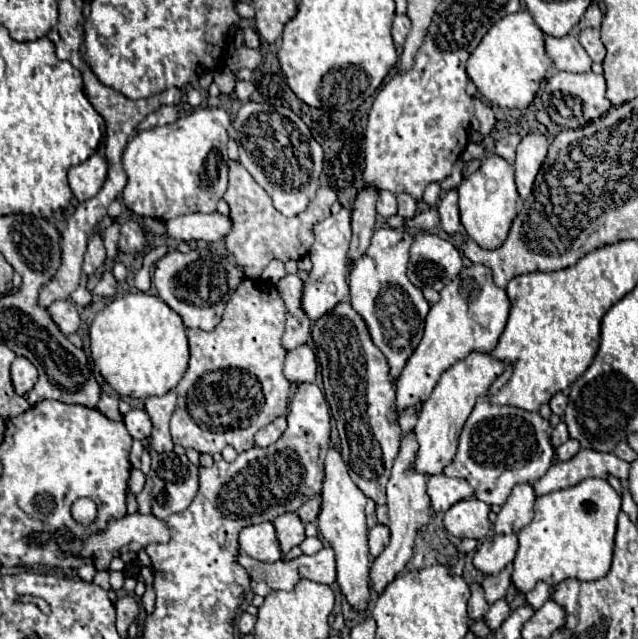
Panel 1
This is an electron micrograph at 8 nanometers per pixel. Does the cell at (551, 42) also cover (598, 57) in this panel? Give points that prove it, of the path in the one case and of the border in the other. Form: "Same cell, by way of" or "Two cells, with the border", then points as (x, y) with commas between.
Two cells, with the border (576, 32), (579, 42), (583, 44), (583, 48), (586, 50), (586, 53), (588, 53), (588, 55), (592, 58), (593, 62)

